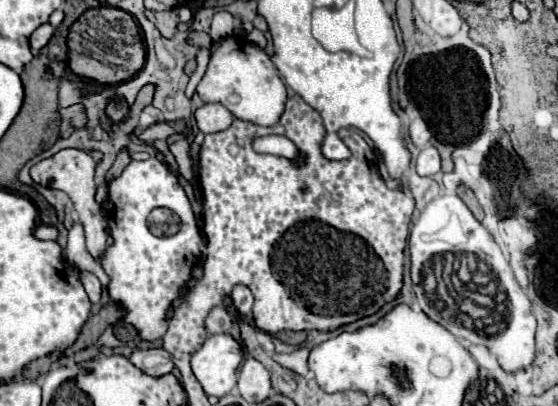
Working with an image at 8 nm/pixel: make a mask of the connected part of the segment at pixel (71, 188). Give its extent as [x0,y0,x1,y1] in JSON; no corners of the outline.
[30,149,108,261]

